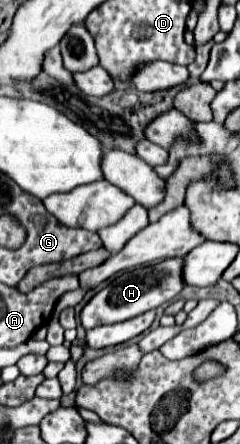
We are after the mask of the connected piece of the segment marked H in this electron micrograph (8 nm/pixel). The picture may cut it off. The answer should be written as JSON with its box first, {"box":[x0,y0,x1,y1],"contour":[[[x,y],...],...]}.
{"box":[80,257,184,329],"contour":[[[172,257],[172,259],[164,259],[156,265],[144,265],[132,271],[124,271],[120,275],[116,275],[114,279],[108,281],[108,285],[98,291],[82,309],[80,313],[80,323],[82,327],[94,329],[98,325],[112,325],[112,323],[122,323],[126,319],[138,317],[150,309],[160,307],[166,301],[172,301],[184,287],[184,277],[182,277],[182,267],[184,267],[184,259],[182,257]]]}

